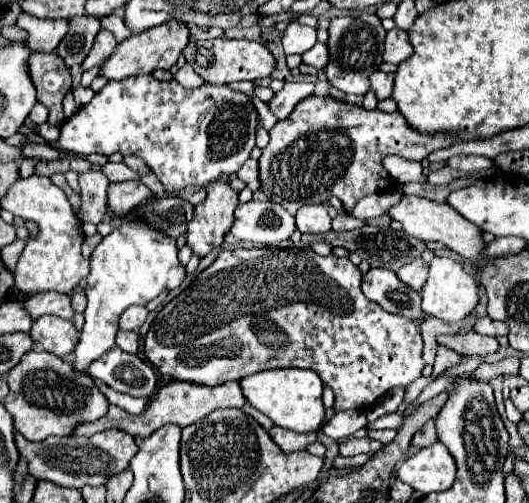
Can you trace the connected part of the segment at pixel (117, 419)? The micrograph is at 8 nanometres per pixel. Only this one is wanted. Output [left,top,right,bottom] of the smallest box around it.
[74,381,246,437]

